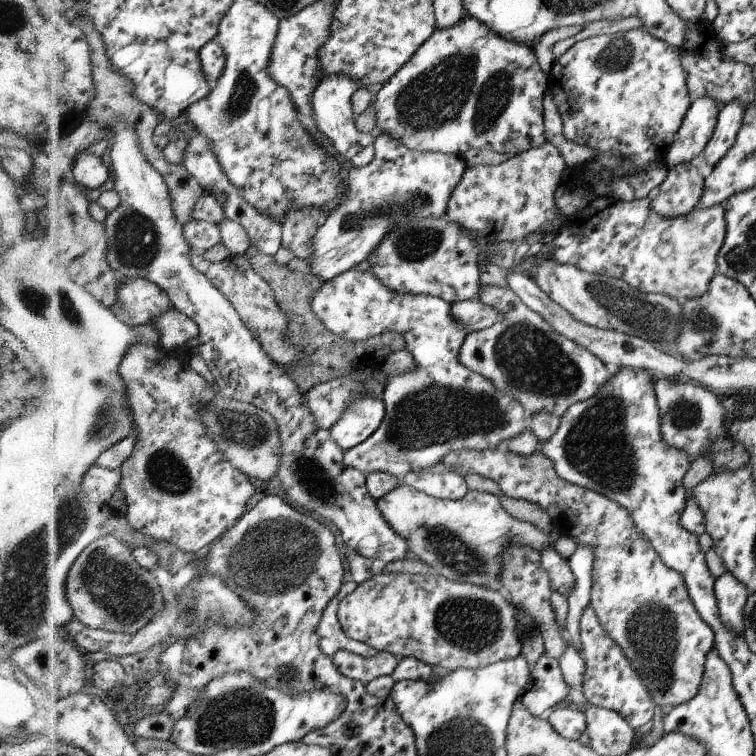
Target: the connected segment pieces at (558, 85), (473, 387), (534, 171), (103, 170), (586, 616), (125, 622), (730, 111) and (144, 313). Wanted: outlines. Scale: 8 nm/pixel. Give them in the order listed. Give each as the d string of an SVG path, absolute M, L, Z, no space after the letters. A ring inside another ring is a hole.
M641 27L640 29L629 29L628 31L618 32L612 35L597 35L589 37L584 41L576 42L576 45L572 46L567 53L562 54L557 60L554 59L554 63L551 66L552 69L548 74L550 79L549 90L554 95L557 106L563 111L561 118L563 121L564 137L575 144L590 146L597 154L592 161L584 163L586 172L594 171L599 178L599 182L594 185L596 196L610 197L609 184L611 183L612 177L623 177L624 175L636 173L637 171L647 171L649 169L664 167L666 161L665 154L667 154L671 145L675 142L674 134L679 133L680 126L683 125L688 110L694 104L694 99L691 97L689 87L687 86L688 74L681 61L680 48L671 46L670 43L663 42L662 39L655 38L654 35Z
M351 269L332 280L323 280L323 286L311 299L311 310L329 332L354 342L385 331L396 332L403 337L404 349L412 354L415 363L415 368L409 372L387 375L381 393L387 410L386 420L367 441L346 452L346 466L368 475L377 471L389 473L402 482L408 474L438 465L456 451L500 448L504 442L522 435L528 429L525 409L517 399L461 363L459 351L470 332L453 317L452 308L452 304L441 297L391 290L376 275L364 270Z
M547 141L540 147L506 157L498 165L478 164L468 167L464 178L461 179L459 186L450 199L445 219L448 222L458 224L458 226L472 232L472 234L478 235L484 242L524 242L527 235L535 231L542 231L545 234L545 239L548 239L554 235L555 230L566 218L566 216L560 214L556 207L555 193L562 183L567 168L559 148Z
M86 150L78 156L71 176L83 189L97 189L110 180L112 172L100 156Z
M588 606L582 614L579 625L581 658L586 663L584 672L584 698L589 705L612 710L620 714L632 729L639 729L654 714L654 700L648 686L637 673L624 650L607 633L599 622L595 611Z
M102 536L76 562L68 580L68 597L75 617L88 627L134 635L165 610L167 602L158 578L136 561L133 552L118 537Z
M739 99L720 108L718 127L710 138L705 149L709 164L715 166L734 145L737 133L740 131L746 105Z
M141 277L130 278L119 296L118 303L111 310L132 327L155 322L161 313L176 309L170 296L158 284Z

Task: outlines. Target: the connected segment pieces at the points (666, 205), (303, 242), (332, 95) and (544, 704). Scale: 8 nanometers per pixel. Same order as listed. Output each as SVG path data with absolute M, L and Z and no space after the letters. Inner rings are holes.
M682 162L667 169L666 179L655 188L651 207L663 217L689 214L701 202L705 178L691 162Z
M294 207L285 219L284 246L294 249L302 259L312 259L313 239L326 219L327 214L320 207Z
M333 75L332 77L323 77L311 98L314 110L313 124L316 124L318 130L328 137L338 155L351 167L367 166L375 156L375 139L370 133L358 132L358 128L355 126L357 114L351 97L360 90L362 90L362 86L359 81L343 75Z
M544 652L534 665L530 665L531 675L521 702L531 712L531 716L540 717L566 698L568 687L558 661Z

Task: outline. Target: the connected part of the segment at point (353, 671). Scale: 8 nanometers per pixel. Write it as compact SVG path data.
M339 651L331 659L343 676L364 684L381 676L392 675L399 665L396 656L385 651L378 651L373 658L363 658L350 651Z

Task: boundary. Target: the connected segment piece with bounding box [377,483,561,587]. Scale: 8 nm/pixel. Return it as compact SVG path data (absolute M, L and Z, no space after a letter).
M400 483L395 490L382 496L377 501L377 505L380 507L384 519L395 530L396 534L402 535L407 540L407 549L412 551L424 564L430 566L429 572L448 578L448 581L488 587L490 581L499 580L503 572L503 554L507 547L511 545L529 547L542 554L551 547L555 549L555 544L561 536L558 531L542 532L531 523L509 516L495 495L476 490L469 490L460 499L438 499L420 493L405 483Z

